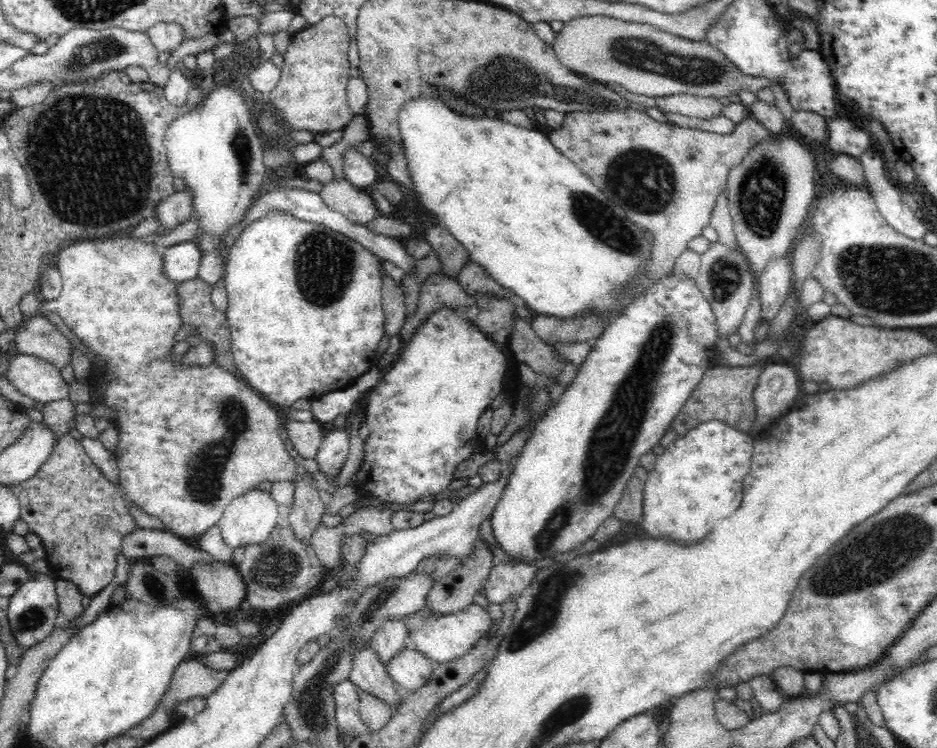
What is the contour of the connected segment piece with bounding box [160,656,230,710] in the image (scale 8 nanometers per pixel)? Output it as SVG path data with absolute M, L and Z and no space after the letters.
M200 656L196 659L181 661L173 672L160 705L170 710L195 696L207 697L224 682L229 672L230 670L218 670L218 672L209 670Z

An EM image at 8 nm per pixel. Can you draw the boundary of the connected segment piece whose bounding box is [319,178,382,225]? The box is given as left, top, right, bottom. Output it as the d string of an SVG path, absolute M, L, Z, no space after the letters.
M345 178L325 184L319 195L326 206L340 212L350 222L365 225L373 218L382 216L371 195L352 186Z

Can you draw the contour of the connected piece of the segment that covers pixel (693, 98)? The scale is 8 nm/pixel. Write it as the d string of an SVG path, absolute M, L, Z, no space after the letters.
M673 94L672 96L658 96L655 102L663 112L710 120L722 114L724 102L714 96L695 94Z

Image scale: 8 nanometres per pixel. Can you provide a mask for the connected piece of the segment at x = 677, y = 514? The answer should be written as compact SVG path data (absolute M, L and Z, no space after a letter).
M712 419L702 422L670 443L662 456L658 455L653 470L647 476L643 490L642 532L664 535L678 541L699 541L716 520L728 516L742 500L742 486L748 475L753 455L754 437L735 426Z

